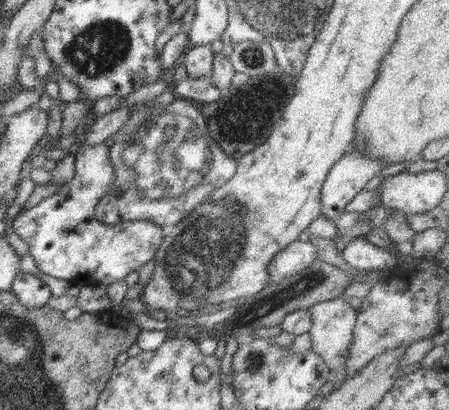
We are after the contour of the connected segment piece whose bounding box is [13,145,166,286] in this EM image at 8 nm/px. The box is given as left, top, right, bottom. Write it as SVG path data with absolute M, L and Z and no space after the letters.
M106 145L78 147L75 149L74 177L58 188L54 195L45 198L34 208L22 210L14 218L13 230L29 246L29 254L40 272L62 280L68 280L75 286L82 284L114 284L125 280L128 274L138 271L142 264L150 262L162 244L165 228L150 221L125 221L118 224L104 224L95 220L95 207L106 193L112 191L114 170L110 166L109 149Z

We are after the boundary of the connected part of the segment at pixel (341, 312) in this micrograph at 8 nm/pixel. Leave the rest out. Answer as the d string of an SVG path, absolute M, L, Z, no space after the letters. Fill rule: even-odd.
M336 297L325 300L324 303L308 306L312 315L312 326L309 330L311 338L311 350L326 361L332 372L340 370L349 358L349 347L354 338L354 328L357 320L357 309L350 305L348 299Z

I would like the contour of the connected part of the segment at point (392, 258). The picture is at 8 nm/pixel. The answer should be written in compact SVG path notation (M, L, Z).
M366 238L354 239L340 247L344 260L362 270L392 269L399 259L392 252L370 243Z

